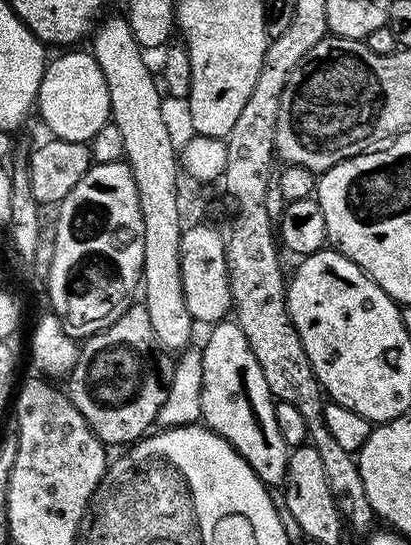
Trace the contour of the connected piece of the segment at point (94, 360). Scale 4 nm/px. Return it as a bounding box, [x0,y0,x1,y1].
[64,304,171,448]

